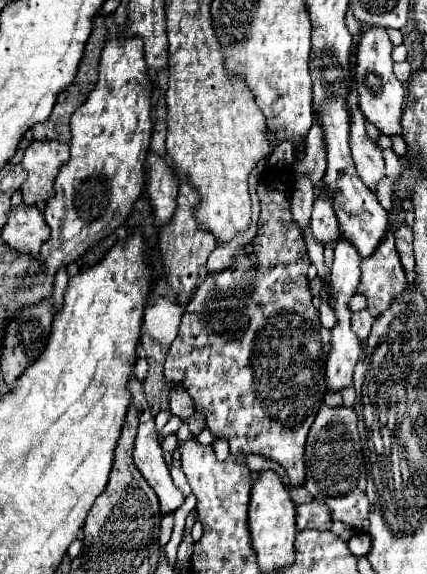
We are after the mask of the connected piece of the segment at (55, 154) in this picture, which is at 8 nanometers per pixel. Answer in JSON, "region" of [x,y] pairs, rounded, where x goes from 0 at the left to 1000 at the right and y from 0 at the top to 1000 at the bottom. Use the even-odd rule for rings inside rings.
{"region":[[[75,246],[56,263],[52,291],[66,298],[66,312],[52,322],[56,357],[84,357],[126,343],[126,312],[141,291],[164,277],[155,249],[141,246]]]}

